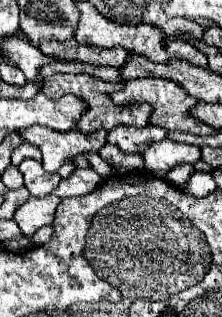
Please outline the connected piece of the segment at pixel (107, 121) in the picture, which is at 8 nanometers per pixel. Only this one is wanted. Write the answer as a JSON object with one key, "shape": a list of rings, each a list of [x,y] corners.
{"shape":[[[55,74],[47,80],[43,80],[43,86],[41,86],[41,92],[45,96],[51,96],[51,98],[59,98],[59,96],[65,96],[65,94],[75,94],[79,96],[85,104],[87,104],[87,112],[83,112],[83,116],[75,122],[75,128],[81,130],[81,132],[95,132],[95,130],[111,130],[115,126],[135,126],[135,128],[143,128],[147,126],[147,120],[149,120],[149,114],[151,114],[151,106],[147,104],[131,104],[131,106],[115,106],[109,98],[111,92],[119,90],[121,84],[113,84],[113,82],[101,82],[89,74]]]}

